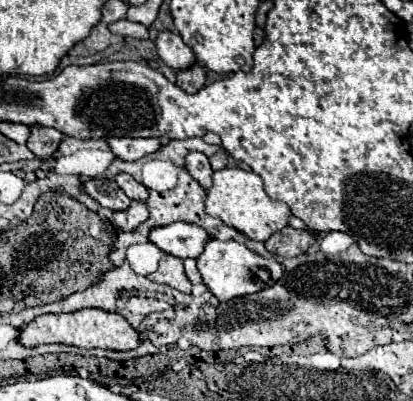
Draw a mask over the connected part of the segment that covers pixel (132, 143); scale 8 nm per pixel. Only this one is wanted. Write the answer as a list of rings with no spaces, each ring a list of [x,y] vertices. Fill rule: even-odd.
[[[106,137],[112,153],[122,161],[138,161],[160,149],[160,139],[132,139],[132,137]]]

